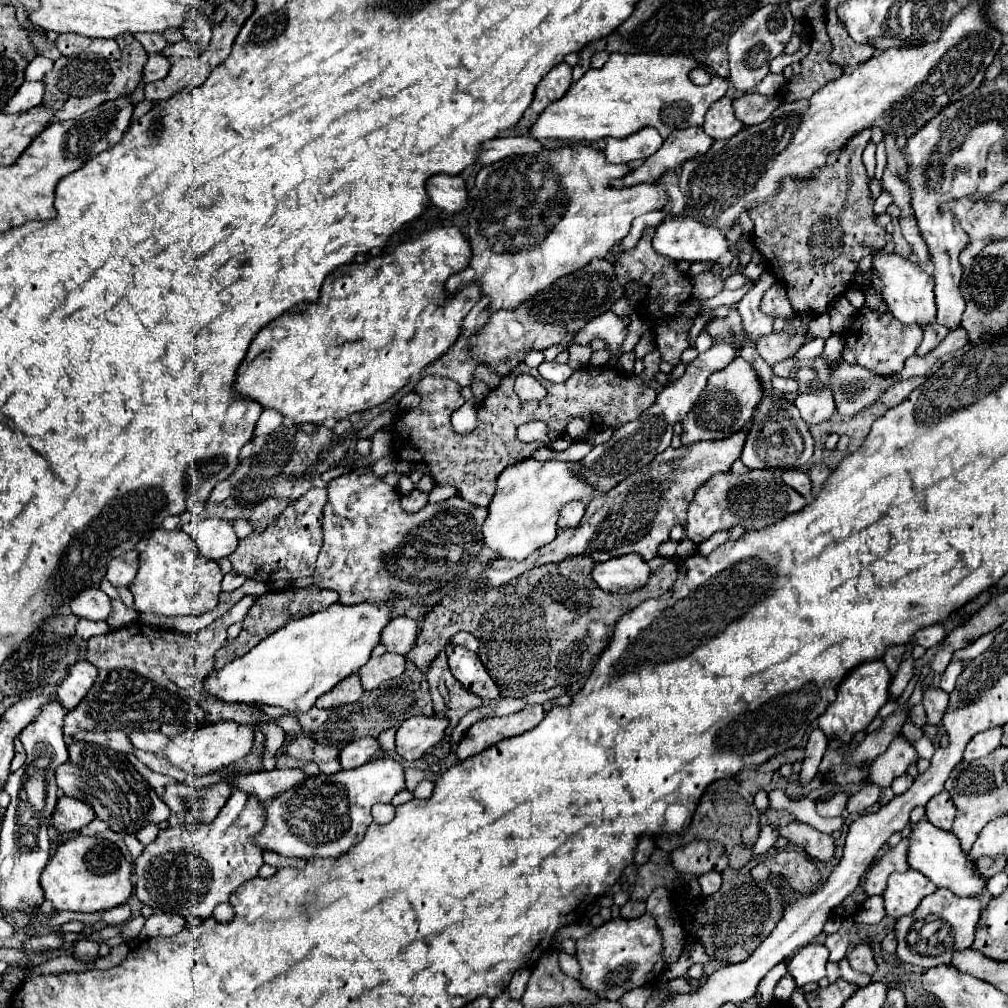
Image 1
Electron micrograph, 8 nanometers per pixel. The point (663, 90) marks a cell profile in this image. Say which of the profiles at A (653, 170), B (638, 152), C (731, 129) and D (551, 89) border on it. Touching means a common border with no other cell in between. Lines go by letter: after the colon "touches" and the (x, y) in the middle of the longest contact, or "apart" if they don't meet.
A: touches (683, 128)
B: touches (636, 132)
C: touches (709, 107)
D: touches (556, 100)

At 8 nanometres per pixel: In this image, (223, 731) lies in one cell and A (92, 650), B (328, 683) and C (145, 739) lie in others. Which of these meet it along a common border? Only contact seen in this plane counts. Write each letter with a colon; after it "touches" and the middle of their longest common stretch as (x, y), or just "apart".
A: touches (213, 723)
B: apart
C: touches (166, 745)

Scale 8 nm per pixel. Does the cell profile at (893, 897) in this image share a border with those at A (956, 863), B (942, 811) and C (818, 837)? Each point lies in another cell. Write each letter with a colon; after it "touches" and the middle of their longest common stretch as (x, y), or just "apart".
A: touches (925, 876)
B: apart
C: apart

